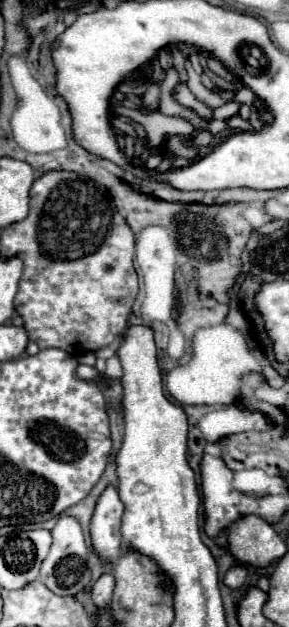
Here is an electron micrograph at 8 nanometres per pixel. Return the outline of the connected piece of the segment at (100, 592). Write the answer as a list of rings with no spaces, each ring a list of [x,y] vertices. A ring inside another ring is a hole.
[[[105,573],[105,575],[93,585],[91,599],[93,599],[93,605],[95,605],[97,609],[109,609],[113,587],[115,587],[115,579],[113,579],[111,573]]]

